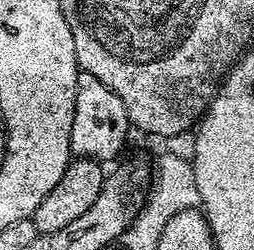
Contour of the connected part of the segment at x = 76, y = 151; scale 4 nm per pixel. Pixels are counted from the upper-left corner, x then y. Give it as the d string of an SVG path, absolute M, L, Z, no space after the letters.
M78 70L77 84L75 85L75 101L73 102L73 120L71 121L71 145L70 152L74 156L83 159L93 159L94 162L102 165L108 164L108 159L113 159L125 147L125 134L131 131L131 124L127 113L123 109L123 101L99 81L99 77L91 77L91 73Z

